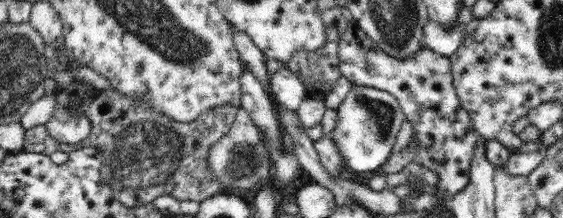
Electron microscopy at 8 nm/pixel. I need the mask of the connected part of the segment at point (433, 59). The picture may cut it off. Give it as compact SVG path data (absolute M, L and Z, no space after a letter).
M354 21L338 44L338 58L338 68L351 84L382 89L397 98L419 143L415 162L439 175L439 198L449 199L459 193L469 183L470 165L483 137L470 123L467 110L461 107L453 86L450 59L425 47L407 59L388 56Z

